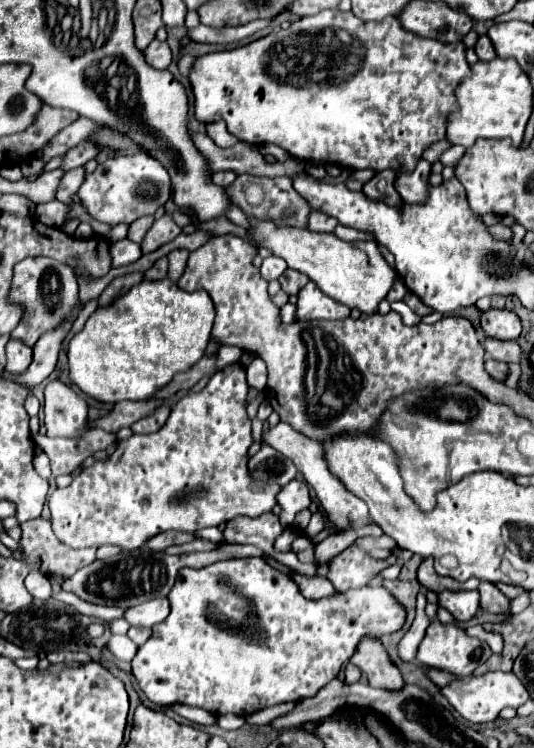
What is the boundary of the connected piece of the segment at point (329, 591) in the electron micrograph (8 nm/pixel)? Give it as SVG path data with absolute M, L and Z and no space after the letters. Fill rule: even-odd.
M292 571L292 579L294 579L296 585L300 587L302 595L304 595L306 599L312 599L312 601L326 599L326 597L338 593L338 591L334 591L334 585L332 585L326 577L322 577L322 575L306 577L306 575L302 575L302 573Z

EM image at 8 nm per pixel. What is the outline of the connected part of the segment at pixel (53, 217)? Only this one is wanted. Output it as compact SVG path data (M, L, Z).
M50 201L50 203L42 203L36 207L36 217L44 225L50 225L50 227L60 227L68 213L70 213L70 205L60 203L60 201Z

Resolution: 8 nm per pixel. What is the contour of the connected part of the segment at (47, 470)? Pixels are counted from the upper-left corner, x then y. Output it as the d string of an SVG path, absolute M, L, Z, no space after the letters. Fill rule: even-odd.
M36 455L36 457L34 457L33 459L33 466L34 469L38 471L38 475L42 475L44 479L48 479L48 477L51 477L51 465L46 455Z

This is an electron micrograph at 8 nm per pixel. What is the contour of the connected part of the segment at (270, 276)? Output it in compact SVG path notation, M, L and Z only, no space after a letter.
M272 255L272 257L266 257L266 259L262 261L260 273L262 273L262 277L264 277L266 281L274 281L274 279L278 279L286 269L288 269L286 263L284 263L282 259L278 259L278 257Z

